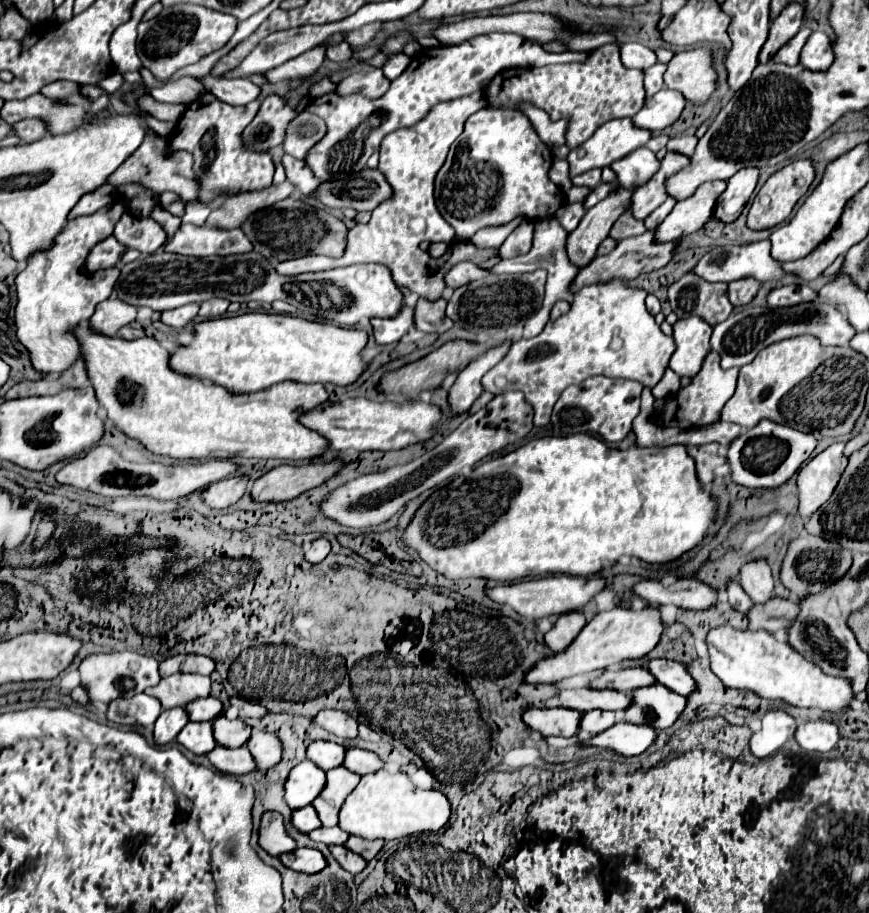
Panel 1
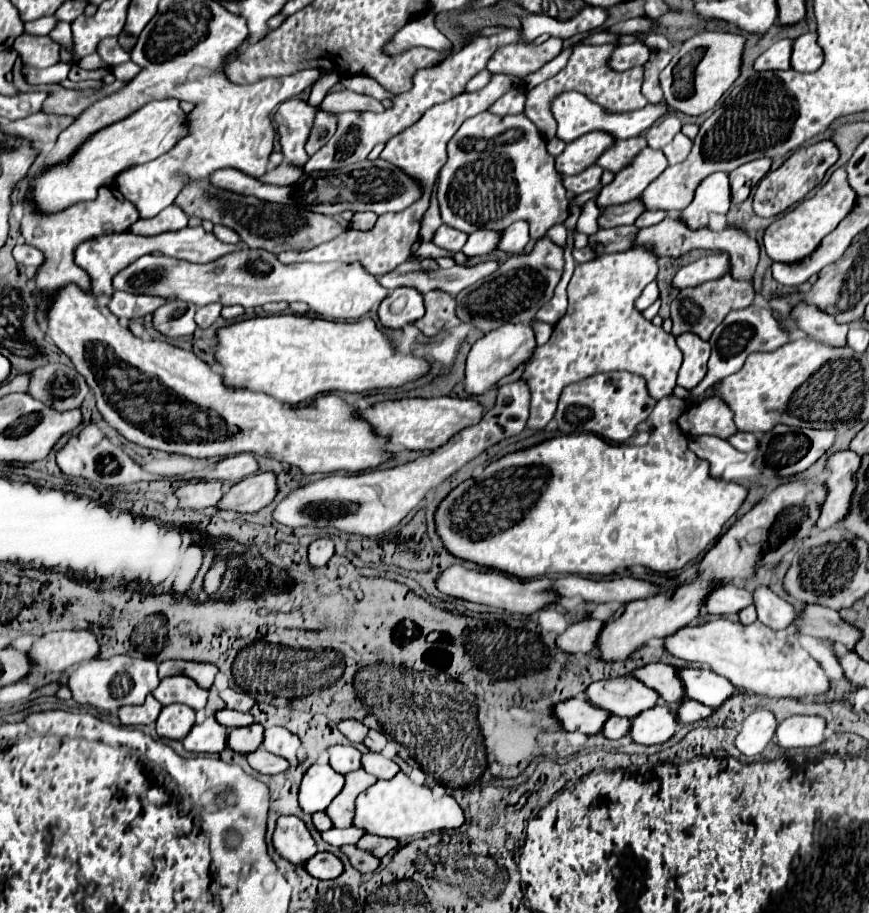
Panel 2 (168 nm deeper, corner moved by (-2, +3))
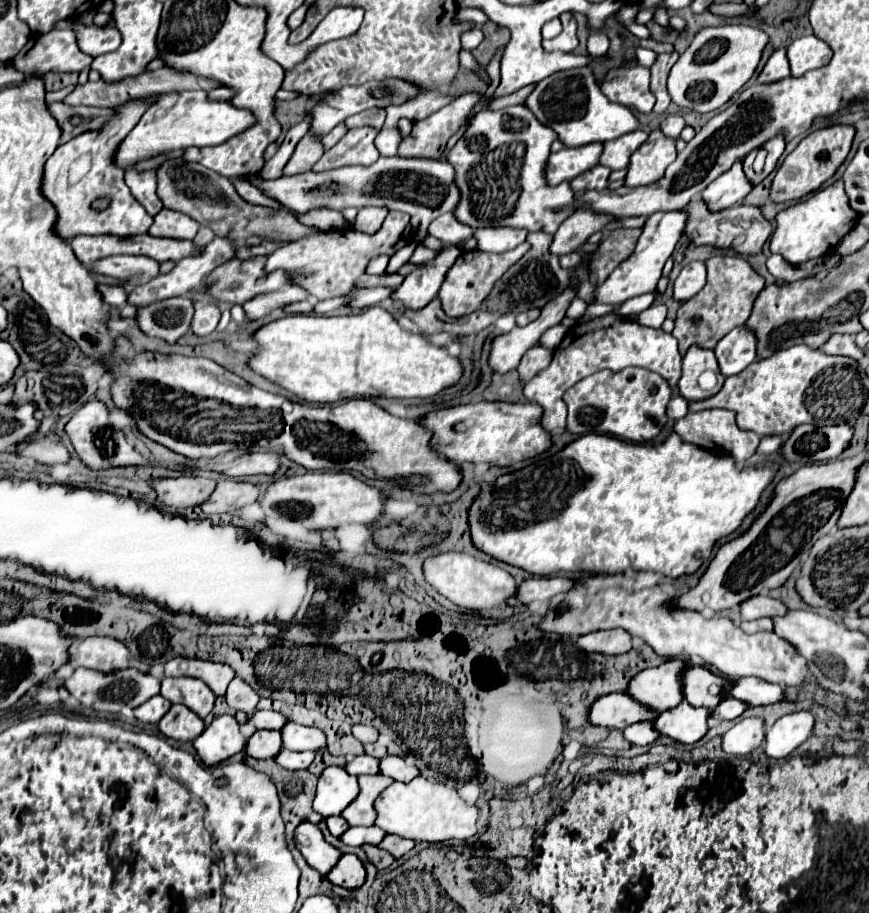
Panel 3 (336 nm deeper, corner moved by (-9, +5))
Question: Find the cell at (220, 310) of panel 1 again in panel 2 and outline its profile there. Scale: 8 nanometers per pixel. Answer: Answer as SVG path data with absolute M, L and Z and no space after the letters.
M213 303L213 305L205 305L205 307L199 307L197 309L197 315L195 315L195 321L197 321L197 325L199 327L209 327L219 315L221 315L221 309L223 309L223 305L219 305L219 303Z

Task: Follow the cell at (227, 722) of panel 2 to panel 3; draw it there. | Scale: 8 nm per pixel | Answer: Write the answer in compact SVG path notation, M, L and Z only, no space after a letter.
M256 711L250 719L250 725L256 729L282 729L284 723L288 723L288 719L276 711Z

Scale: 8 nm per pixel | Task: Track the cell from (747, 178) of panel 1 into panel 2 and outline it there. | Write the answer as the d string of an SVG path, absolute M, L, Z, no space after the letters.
M757 159L757 161L749 161L749 163L741 165L741 169L735 169L729 175L731 203L735 203L735 205L743 203L749 197L751 187L755 187L765 177L769 167L771 167L771 159Z

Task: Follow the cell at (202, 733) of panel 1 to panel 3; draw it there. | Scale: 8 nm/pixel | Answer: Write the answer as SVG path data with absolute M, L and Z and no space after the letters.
M220 715L200 737L196 737L194 747L204 765L212 767L236 753L242 753L246 749L246 741L248 739L242 737L238 721L232 715Z

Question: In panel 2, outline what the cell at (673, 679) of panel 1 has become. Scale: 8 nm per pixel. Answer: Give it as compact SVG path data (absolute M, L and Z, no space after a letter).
M677 669L681 683L685 685L685 695L703 705L717 707L727 697L733 695L735 687L721 675L701 669Z

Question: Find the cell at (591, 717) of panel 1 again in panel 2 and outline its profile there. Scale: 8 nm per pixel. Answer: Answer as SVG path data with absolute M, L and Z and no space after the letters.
M609 715L609 721L605 721L605 729L601 729L601 733L607 737L607 739L621 739L627 735L629 731L629 719L625 717L613 717Z

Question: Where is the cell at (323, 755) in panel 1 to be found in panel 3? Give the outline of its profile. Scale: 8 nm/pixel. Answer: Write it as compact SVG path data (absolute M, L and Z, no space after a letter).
M360 755L350 765L346 765L346 771L356 777L358 775L376 775L376 773L380 773L378 765L380 765L380 759L370 757L370 755Z

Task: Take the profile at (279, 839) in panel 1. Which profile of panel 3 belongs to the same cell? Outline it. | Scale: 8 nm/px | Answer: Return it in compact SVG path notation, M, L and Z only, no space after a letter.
M302 823L296 829L296 845L304 859L308 861L308 865L322 875L328 875L328 871L332 871L332 867L338 863L342 855L342 851L332 847L324 839L322 831L312 823Z

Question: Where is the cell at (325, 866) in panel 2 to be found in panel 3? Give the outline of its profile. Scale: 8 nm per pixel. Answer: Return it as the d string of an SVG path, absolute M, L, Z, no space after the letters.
M342 855L336 867L328 873L328 879L344 889L358 889L366 881L366 869L356 855Z

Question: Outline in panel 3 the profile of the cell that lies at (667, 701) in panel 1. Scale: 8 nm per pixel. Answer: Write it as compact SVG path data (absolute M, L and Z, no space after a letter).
M724 699L724 703L720 703L714 711L712 711L712 717L720 717L720 719L736 719L740 717L750 705L740 701L740 699Z

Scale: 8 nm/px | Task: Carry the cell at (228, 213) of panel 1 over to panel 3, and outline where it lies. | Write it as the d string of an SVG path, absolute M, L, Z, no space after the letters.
M306 133L306 135L300 139L300 143L298 143L294 155L290 157L288 165L284 167L284 173L286 173L286 175L296 175L296 173L306 173L306 171L310 171L312 165L322 157L322 153L324 153L322 141L320 141L316 135Z

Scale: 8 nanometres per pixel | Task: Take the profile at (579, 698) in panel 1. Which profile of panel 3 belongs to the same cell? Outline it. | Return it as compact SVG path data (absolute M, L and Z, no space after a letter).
M670 659L658 667L644 669L630 681L628 695L660 713L672 709L684 701L682 673L688 665L686 661Z

